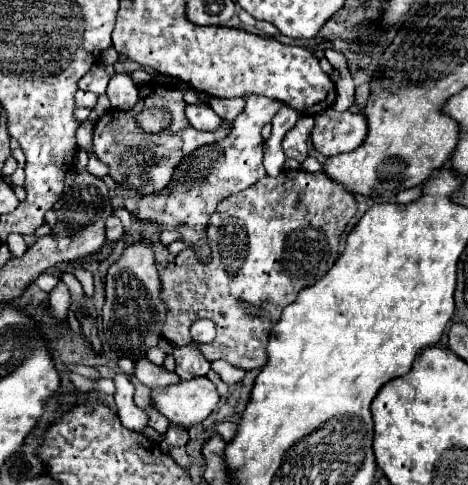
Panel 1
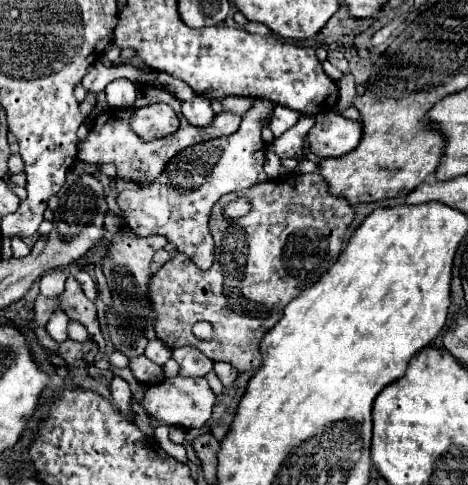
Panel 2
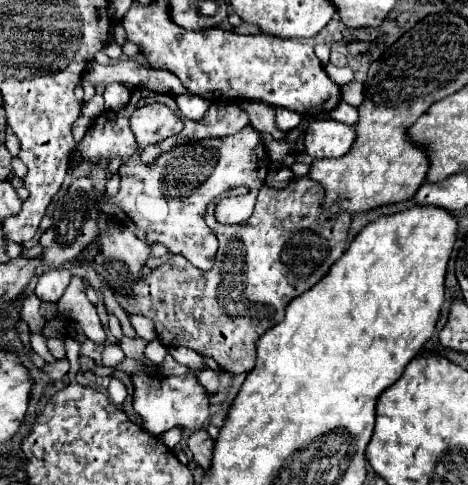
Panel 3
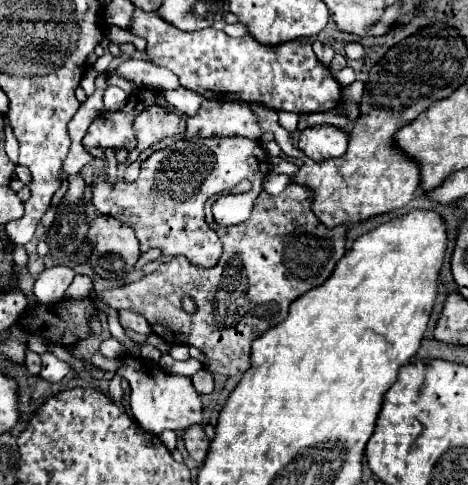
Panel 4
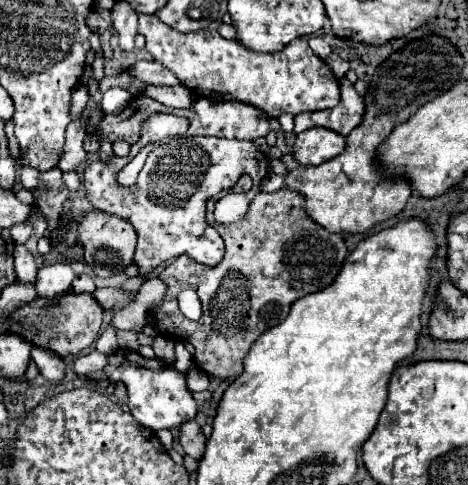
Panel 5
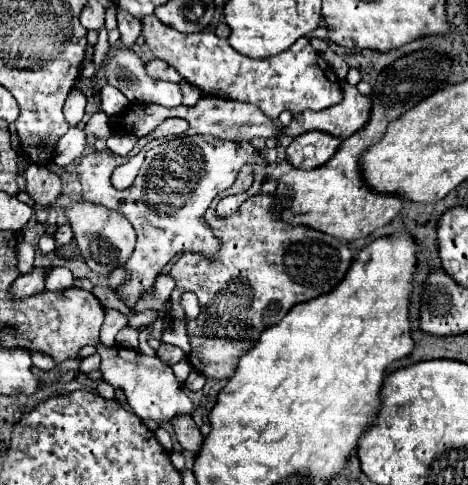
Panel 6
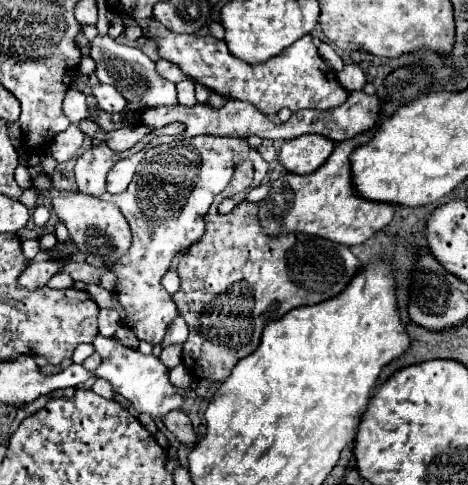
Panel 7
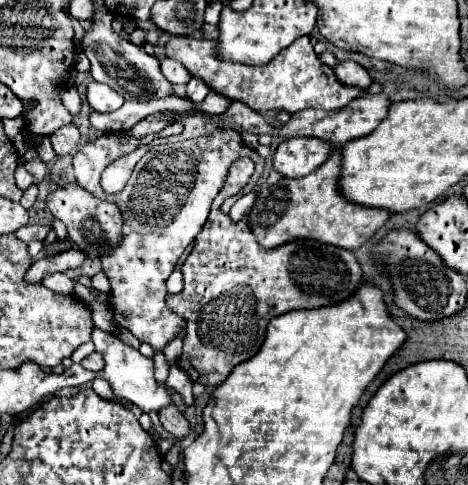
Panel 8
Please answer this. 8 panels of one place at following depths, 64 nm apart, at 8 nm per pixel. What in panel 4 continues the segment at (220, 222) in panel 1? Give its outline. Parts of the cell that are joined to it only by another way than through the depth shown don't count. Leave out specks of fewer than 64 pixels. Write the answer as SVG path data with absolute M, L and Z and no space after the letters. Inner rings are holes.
M290 182L284 188L284 192L280 192L278 196L260 192L260 196L254 200L254 210L246 222L228 226L228 228L220 228L212 218L212 210L210 210L212 198L210 198L206 202L206 222L210 228L216 230L216 234L220 236L220 240L224 244L222 258L214 268L204 270L204 268L190 264L188 258L176 256L170 262L160 264L160 268L156 272L152 272L150 276L144 276L138 282L128 284L128 286L108 288L108 290L96 294L96 298L114 310L126 308L126 310L142 312L146 316L146 320L150 322L154 334L164 338L168 344L196 346L206 356L204 368L210 370L212 374L242 376L250 368L252 342L260 334L264 334L268 328L284 322L284 318L288 316L288 306L296 298L306 294L308 290L324 284L332 276L338 260L346 254L346 228L344 226L332 228L332 230L326 228L312 214L310 204L312 204L312 192L300 184ZM184 294L190 294L196 300L196 304L198 304L196 314L188 314L182 310L180 304L182 304Z

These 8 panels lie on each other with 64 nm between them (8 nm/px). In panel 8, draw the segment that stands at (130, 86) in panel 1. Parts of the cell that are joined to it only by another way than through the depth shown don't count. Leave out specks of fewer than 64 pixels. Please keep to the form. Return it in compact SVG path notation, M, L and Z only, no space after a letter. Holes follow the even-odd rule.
M96 80L88 82L86 98L88 98L90 110L94 112L114 112L124 104L124 98L118 92L108 88L108 84L102 84Z

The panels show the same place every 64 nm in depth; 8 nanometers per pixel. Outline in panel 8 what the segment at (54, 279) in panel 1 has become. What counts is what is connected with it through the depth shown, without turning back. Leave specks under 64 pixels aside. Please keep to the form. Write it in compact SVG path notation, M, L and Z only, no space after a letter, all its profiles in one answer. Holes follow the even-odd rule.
M62 272L42 278L42 286L52 290L54 294L64 294L64 296L72 296L74 294L74 282Z

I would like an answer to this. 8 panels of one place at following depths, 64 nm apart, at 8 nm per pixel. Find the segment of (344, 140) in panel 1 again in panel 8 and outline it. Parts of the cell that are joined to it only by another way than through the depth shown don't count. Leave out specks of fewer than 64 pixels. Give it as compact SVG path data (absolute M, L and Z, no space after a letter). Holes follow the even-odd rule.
M288 138L274 152L272 166L284 178L302 178L322 166L330 156L330 144L320 138Z

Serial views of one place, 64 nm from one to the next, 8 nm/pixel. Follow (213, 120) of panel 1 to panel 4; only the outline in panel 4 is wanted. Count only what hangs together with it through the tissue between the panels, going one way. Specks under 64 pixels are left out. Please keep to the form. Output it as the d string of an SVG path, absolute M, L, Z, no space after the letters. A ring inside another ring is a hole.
M178 88L178 90L164 90L158 92L158 96L162 96L166 100L166 104L174 106L178 112L184 112L188 116L194 116L202 104L202 96L196 96L196 92L186 90L186 88Z

